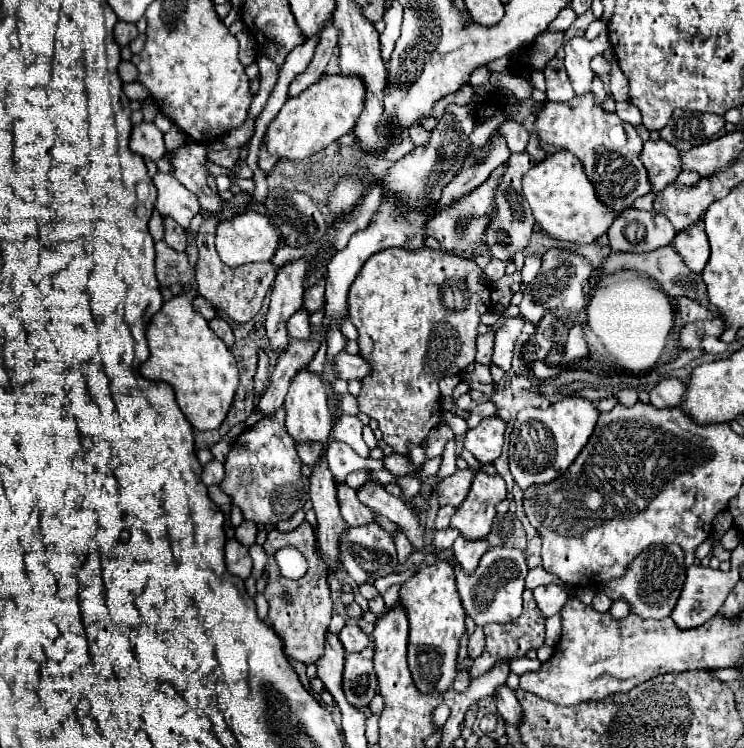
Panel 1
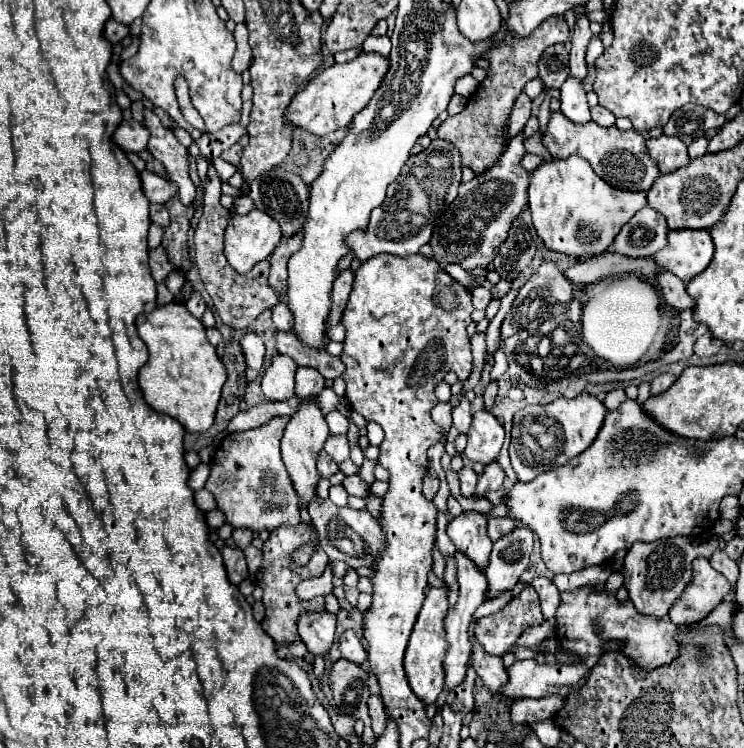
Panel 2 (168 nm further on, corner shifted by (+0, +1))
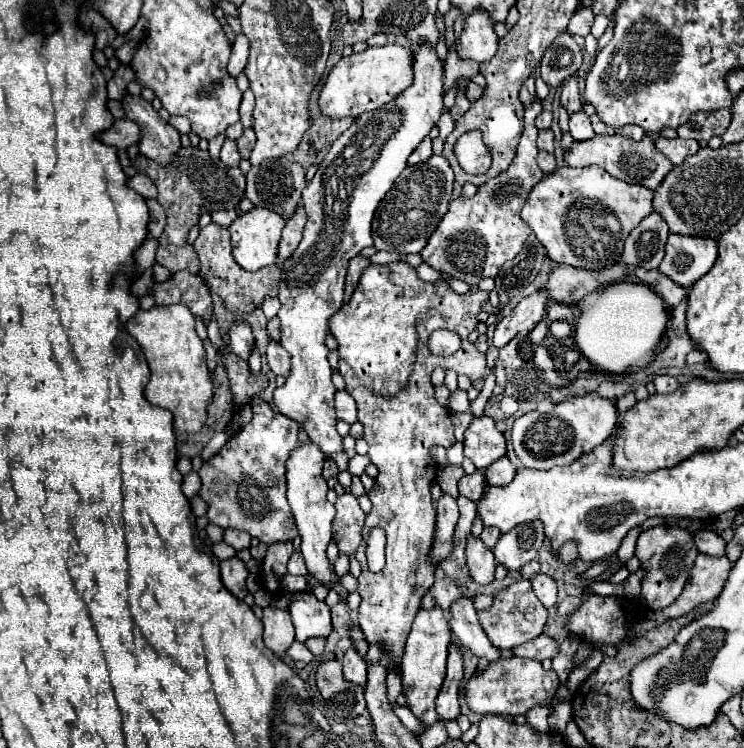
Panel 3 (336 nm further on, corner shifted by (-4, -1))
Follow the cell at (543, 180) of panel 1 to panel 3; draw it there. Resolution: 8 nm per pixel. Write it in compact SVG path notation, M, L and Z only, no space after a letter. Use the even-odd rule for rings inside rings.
M565 166L545 176L531 190L521 218L535 232L553 262L585 270L603 270L619 262L631 230L653 212L651 200L653 190L617 180L601 168L575 170ZM615 218L621 224L621 232L611 232L611 222L615 222Z

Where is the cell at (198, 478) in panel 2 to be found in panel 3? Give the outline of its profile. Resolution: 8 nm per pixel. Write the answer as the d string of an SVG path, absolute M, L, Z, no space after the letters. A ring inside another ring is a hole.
M189 472L189 474L183 478L183 486L181 486L183 494L185 494L187 498L193 498L193 496L199 492L199 488L201 488L201 478L199 478L199 474L197 474L197 472Z

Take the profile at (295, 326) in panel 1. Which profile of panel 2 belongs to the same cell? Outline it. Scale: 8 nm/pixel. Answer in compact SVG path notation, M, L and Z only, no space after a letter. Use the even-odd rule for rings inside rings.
M279 302L273 306L273 322L277 326L277 330L281 332L293 332L293 312L289 310L289 306L285 302Z

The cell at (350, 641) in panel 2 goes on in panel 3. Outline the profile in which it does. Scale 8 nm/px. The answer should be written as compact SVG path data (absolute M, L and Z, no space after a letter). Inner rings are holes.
M349 648L343 656L343 676L345 676L345 680L349 680L357 686L365 686L365 682L367 682L365 662L363 662L363 658L359 658L355 648Z

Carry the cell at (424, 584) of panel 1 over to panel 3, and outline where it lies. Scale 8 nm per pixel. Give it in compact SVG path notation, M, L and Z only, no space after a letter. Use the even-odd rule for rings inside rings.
M433 606L431 610L419 610L413 620L413 626L401 656L401 682L403 682L403 694L407 698L407 708L421 720L423 730L427 730L431 724L437 722L435 698L445 678L445 662L447 662L449 644L451 644L451 630L443 610L439 606Z

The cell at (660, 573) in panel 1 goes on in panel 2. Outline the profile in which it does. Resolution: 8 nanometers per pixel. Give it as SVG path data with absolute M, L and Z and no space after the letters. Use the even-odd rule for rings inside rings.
M715 536L713 540L699 544L693 538L667 538L667 540L655 540L649 544L637 542L629 548L621 574L625 578L623 586L629 592L629 600L635 604L639 614L653 616L653 618L665 618L675 604L675 600L681 596L685 586L691 580L691 562L697 556L711 556L719 546L719 538Z

